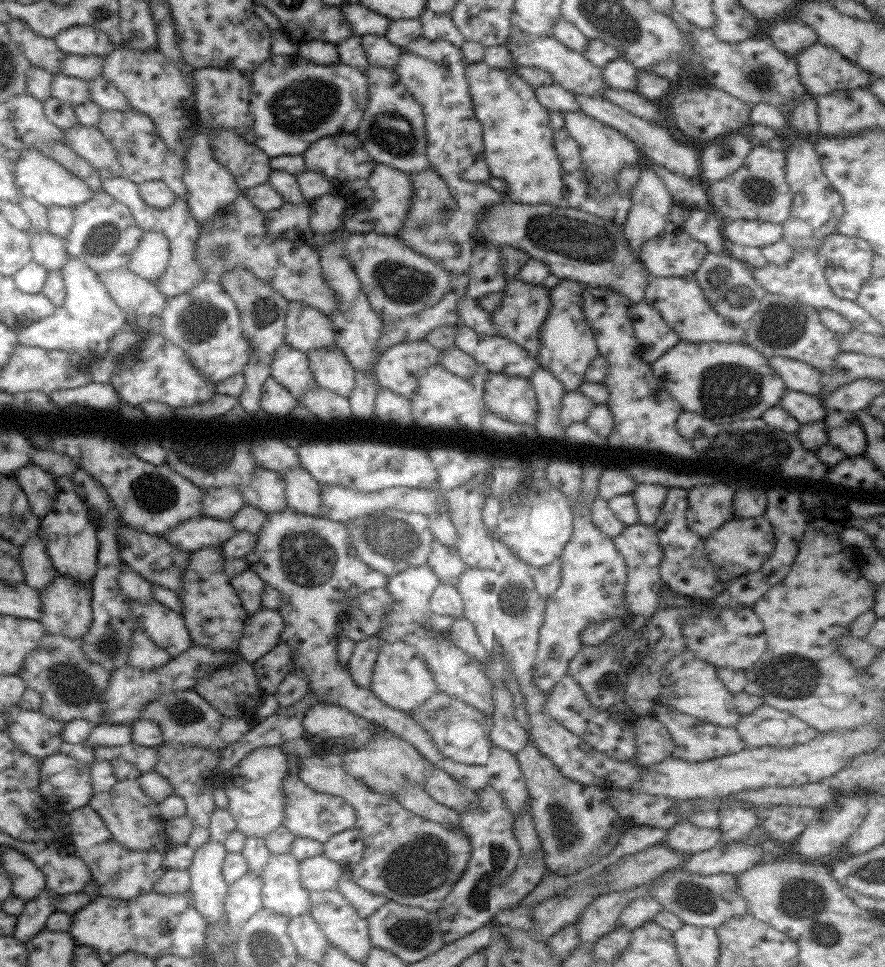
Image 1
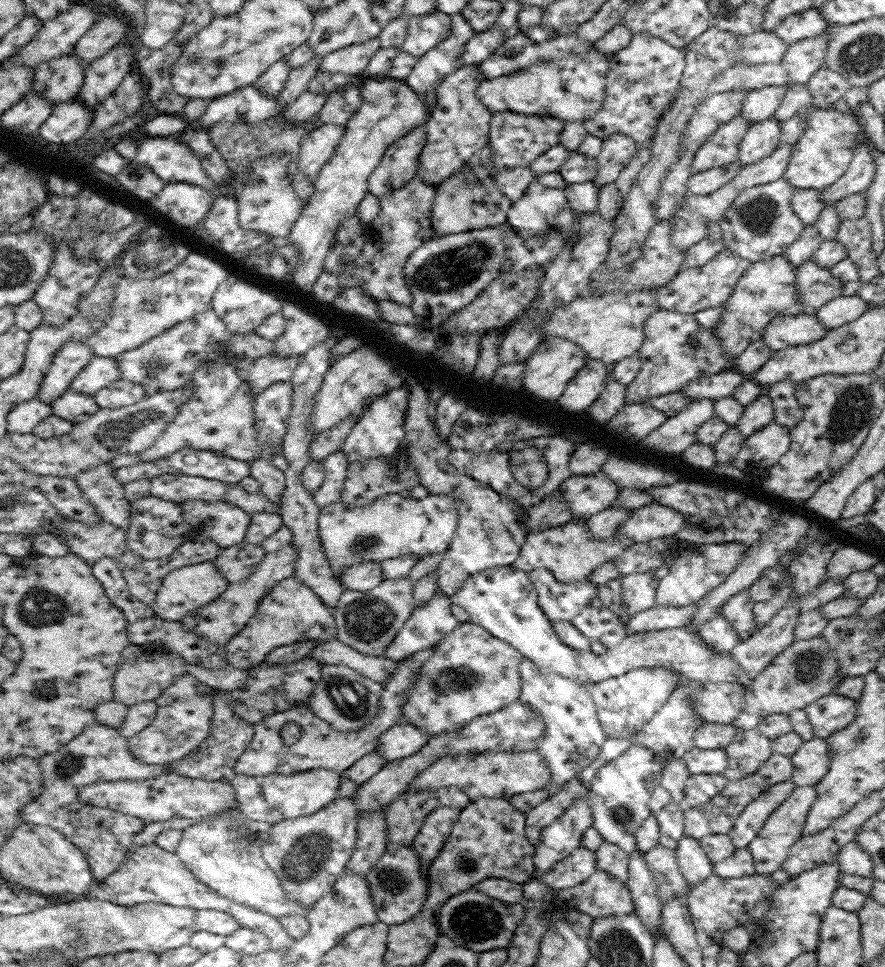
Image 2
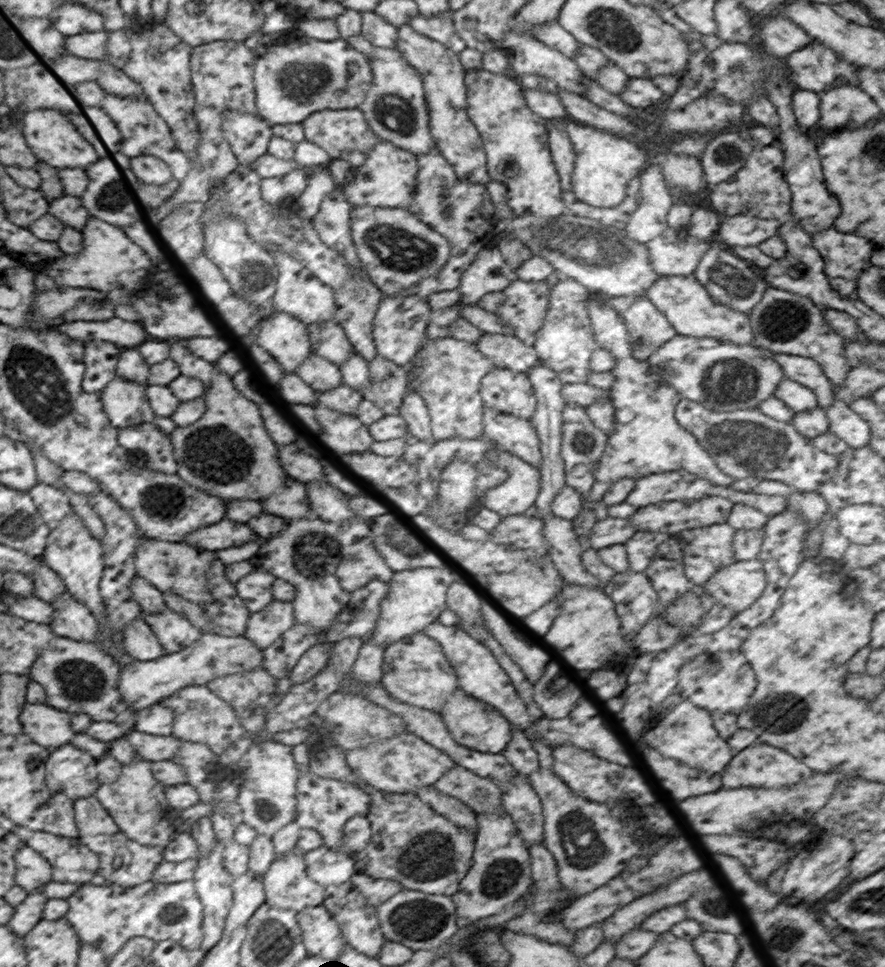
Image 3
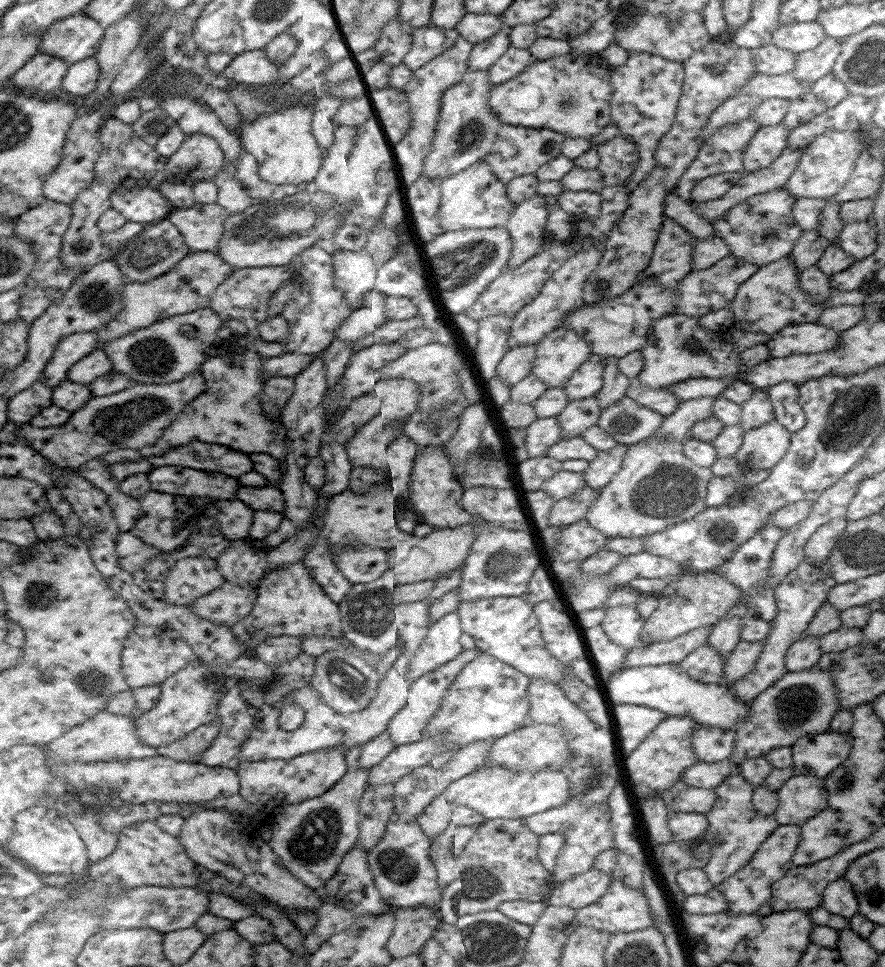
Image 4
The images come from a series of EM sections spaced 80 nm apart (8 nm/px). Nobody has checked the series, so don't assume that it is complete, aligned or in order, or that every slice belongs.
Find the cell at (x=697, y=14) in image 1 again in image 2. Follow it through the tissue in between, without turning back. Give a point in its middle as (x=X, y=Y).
(x=162, y=19)

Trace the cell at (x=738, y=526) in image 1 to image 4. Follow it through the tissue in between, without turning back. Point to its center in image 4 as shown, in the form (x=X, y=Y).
(x=131, y=554)

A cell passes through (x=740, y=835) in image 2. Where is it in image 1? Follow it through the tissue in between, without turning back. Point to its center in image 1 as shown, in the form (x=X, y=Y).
(x=134, y=821)

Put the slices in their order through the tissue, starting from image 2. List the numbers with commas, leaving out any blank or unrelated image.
2, 4, 3, 1

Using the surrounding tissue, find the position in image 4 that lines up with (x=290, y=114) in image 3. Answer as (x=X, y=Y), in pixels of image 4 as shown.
(x=580, y=132)

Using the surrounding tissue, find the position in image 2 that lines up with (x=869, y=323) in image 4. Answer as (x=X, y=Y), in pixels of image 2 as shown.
(x=871, y=314)

